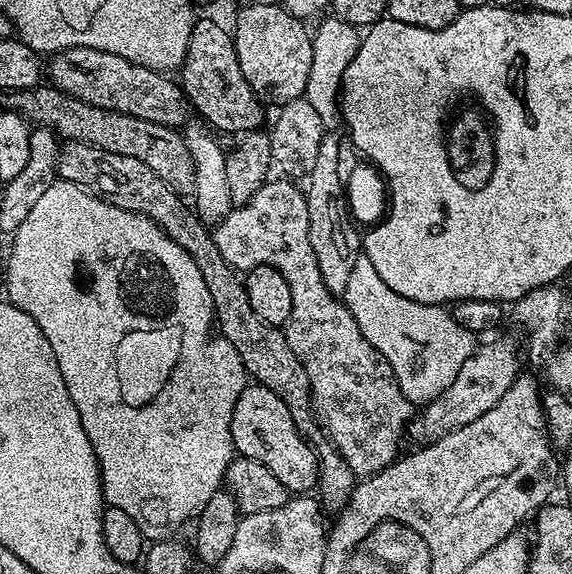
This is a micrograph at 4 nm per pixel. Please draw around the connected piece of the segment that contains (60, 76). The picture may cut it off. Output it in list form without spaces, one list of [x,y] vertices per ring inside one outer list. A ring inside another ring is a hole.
[[[71,46],[59,50],[49,61],[49,84],[82,102],[170,128],[181,128],[189,118],[192,106],[181,84],[177,80],[172,81],[168,78],[171,76],[161,70],[141,67],[123,56],[86,46]]]

